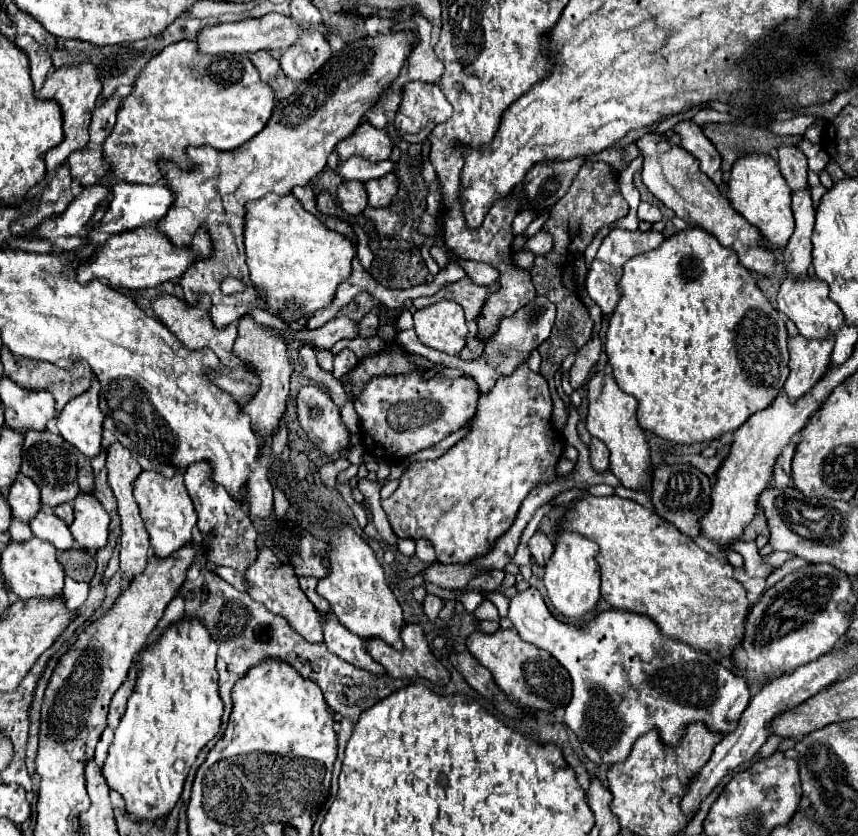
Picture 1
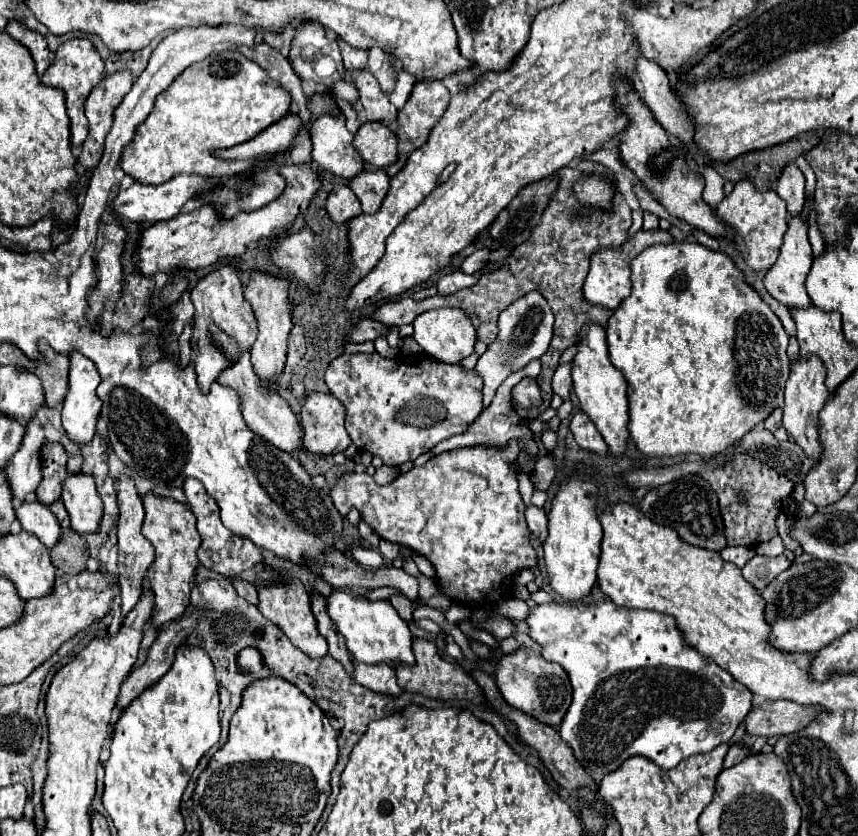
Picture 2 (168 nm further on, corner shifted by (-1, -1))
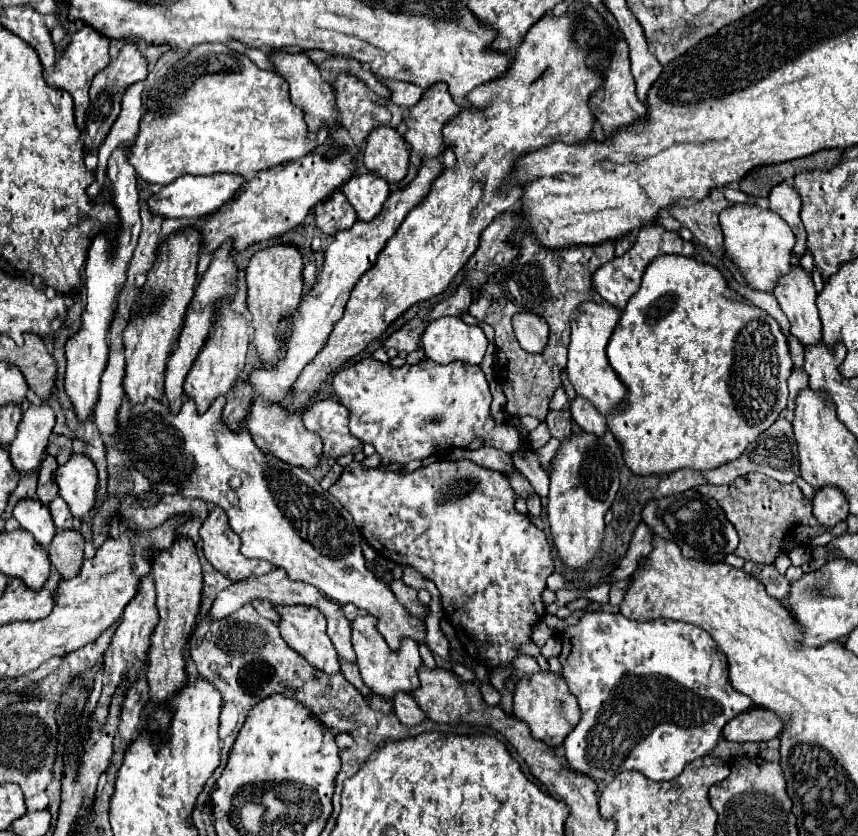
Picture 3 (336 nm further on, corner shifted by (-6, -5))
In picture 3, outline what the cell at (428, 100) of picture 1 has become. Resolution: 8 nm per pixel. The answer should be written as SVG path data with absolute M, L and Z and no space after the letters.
M434 84L434 86L430 86L430 88L422 94L420 102L410 108L408 118L406 118L408 130L406 130L404 138L406 138L406 142L408 142L408 146L410 146L410 150L412 150L414 154L418 154L422 160L424 160L424 158L438 158L438 156L446 150L446 142L444 142L444 138L442 138L442 128L444 128L450 120L454 120L454 118L460 114L460 110L462 110L462 108L452 100L452 96L450 96L446 84Z

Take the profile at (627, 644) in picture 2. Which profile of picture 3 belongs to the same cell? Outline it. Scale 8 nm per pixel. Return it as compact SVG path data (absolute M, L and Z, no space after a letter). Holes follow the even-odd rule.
M588 612L586 634L578 624L566 628L558 638L562 642L562 676L582 710L578 726L564 740L564 756L570 768L592 780L610 782L626 770L636 770L654 782L674 780L688 762L706 756L716 746L726 722L752 708L752 700L730 686L726 656L698 626L678 620L636 622L622 614ZM718 664L722 672L716 676Z

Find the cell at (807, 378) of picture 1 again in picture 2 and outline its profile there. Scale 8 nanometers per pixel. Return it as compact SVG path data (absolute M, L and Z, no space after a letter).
M819 356L799 358L791 362L791 376L785 384L785 406L783 406L783 426L795 438L795 442L805 450L809 458L819 458L821 444L817 436L817 414L829 398L829 390L825 386L825 368Z

